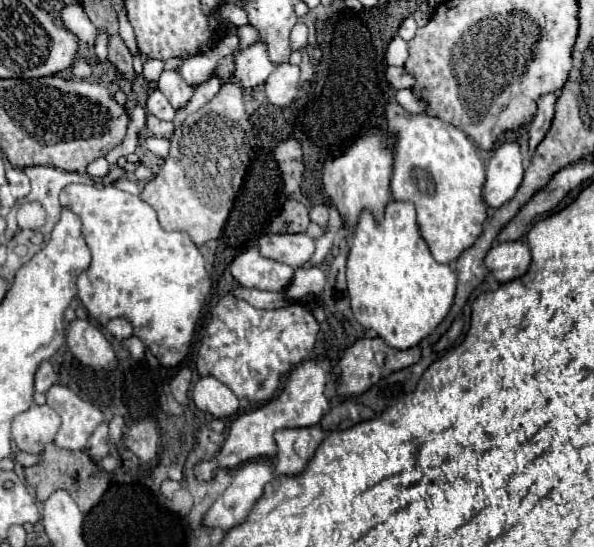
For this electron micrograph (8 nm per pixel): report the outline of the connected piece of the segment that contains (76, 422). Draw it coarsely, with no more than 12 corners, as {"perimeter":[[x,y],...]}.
{"perimeter":[[53,386],[47,404],[61,416],[55,444],[85,450],[103,412],[67,386]]}

